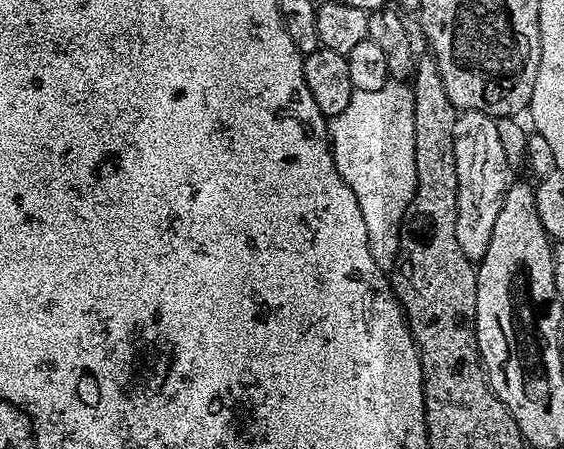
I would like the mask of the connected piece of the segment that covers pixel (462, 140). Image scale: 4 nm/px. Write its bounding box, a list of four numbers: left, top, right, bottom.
[453,109,509,263]

